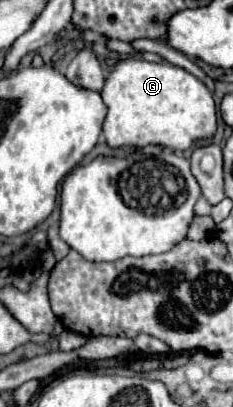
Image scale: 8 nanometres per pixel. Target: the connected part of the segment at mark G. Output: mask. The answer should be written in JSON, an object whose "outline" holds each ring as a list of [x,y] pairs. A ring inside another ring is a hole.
{"outline":[[[135,57],[119,59],[101,89],[107,105],[103,133],[109,147],[165,145],[185,151],[197,139],[215,135],[215,101],[211,91],[189,71],[171,63],[149,63]]]}

